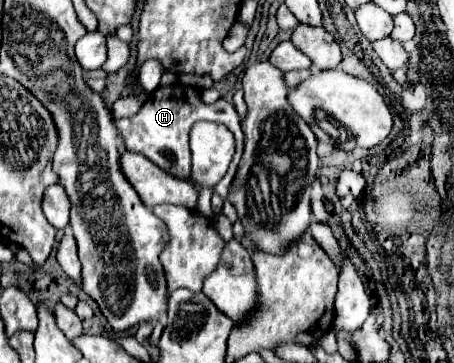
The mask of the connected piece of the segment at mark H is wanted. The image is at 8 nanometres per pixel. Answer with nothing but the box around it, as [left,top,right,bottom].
[116,85,244,223]

